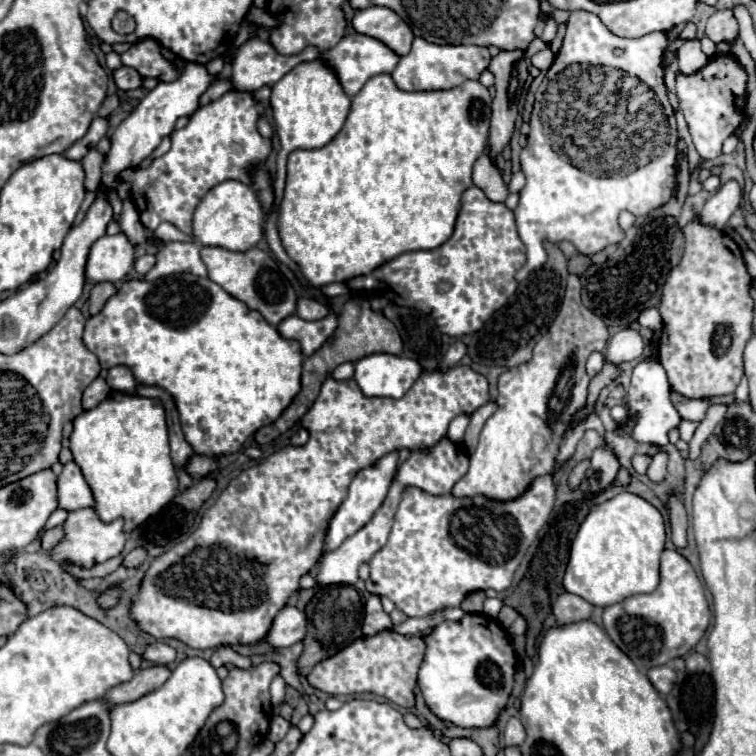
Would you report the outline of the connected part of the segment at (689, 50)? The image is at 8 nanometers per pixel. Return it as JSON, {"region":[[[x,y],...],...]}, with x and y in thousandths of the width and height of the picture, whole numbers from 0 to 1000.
{"region":[[[907,53],[902,58],[902,63],[897,66],[897,82],[899,82],[899,93],[905,98],[915,98],[937,82],[937,74],[926,66],[923,53]]]}

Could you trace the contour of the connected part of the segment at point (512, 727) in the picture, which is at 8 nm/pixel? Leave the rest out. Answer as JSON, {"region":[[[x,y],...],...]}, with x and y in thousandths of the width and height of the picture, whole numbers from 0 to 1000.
{"region":[[[675,950],[667,963],[667,981],[669,987],[690,987],[696,976],[696,966],[685,950]]]}

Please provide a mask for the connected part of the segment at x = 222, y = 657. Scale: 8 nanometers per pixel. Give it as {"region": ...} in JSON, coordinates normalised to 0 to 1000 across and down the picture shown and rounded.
{"region":[[[288,854],[278,870],[278,878],[283,884],[291,884],[296,878],[310,878],[315,884],[331,884],[331,870],[317,868],[315,862],[307,860],[307,854]]]}

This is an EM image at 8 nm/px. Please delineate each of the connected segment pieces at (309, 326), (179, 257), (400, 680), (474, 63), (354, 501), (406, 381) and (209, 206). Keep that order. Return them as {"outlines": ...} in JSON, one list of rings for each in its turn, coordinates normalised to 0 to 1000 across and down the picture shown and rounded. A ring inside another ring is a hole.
{"outlines":[[[[437,413],[429,423],[421,423],[421,426],[407,426],[407,423],[394,421],[392,415],[386,415],[384,421],[376,421],[368,429],[368,439],[376,447],[386,447],[386,450],[397,452],[402,471],[415,468],[434,450],[434,444],[442,437],[444,437],[444,415],[442,413]]],[[[222,320],[206,333],[206,341],[206,352],[190,365],[196,373],[241,360],[272,368],[272,352],[265,341],[265,325],[259,320]]],[[[508,833],[497,841],[476,844],[474,849],[452,857],[442,870],[431,870],[431,876],[415,881],[415,886],[407,892],[407,902],[437,921],[495,915],[521,929],[524,934],[545,937],[550,894],[561,873],[561,862],[563,849],[558,841],[537,844],[521,833]]],[[[548,50],[540,74],[532,74],[519,95],[519,106],[529,119],[593,119],[608,114],[616,106],[632,106],[632,101],[646,90],[648,71],[638,61],[577,61],[561,50]]],[[[516,598],[516,601],[511,601],[508,606],[503,606],[492,619],[481,619],[481,622],[476,622],[476,624],[468,630],[468,635],[466,635],[466,640],[463,640],[460,659],[450,667],[450,672],[444,675],[444,680],[442,680],[439,688],[437,688],[434,706],[431,706],[431,714],[429,714],[431,730],[444,728],[460,709],[471,706],[476,698],[481,698],[481,696],[492,688],[495,677],[505,669],[505,664],[508,664],[508,659],[511,659],[511,653],[513,653],[513,646],[516,646],[516,640],[519,640],[519,635],[521,635],[524,616],[526,616],[526,598]]],[[[489,468],[468,479],[468,505],[484,526],[532,526],[556,492],[553,479],[519,468]]],[[[299,238],[283,246],[262,270],[254,294],[254,312],[267,325],[294,325],[310,333],[328,331],[347,315],[349,278],[341,267],[339,254],[315,238]]]]}

